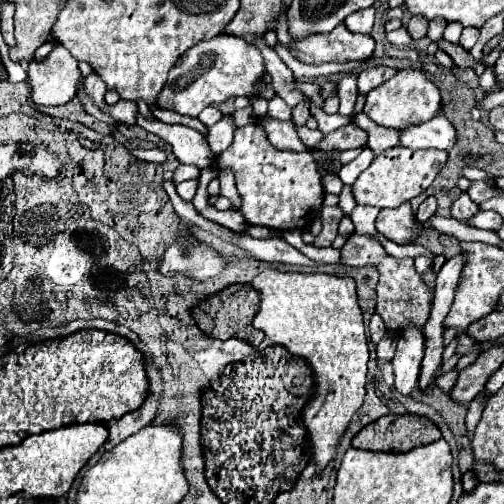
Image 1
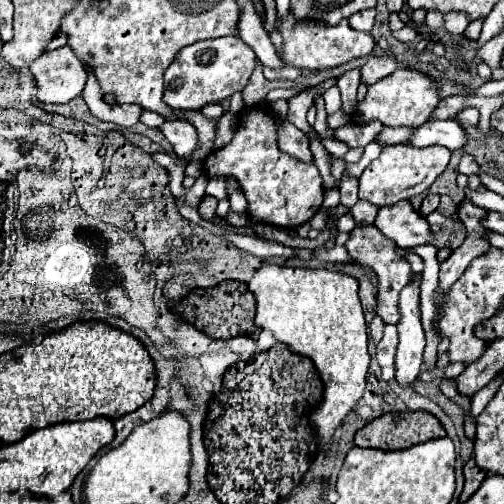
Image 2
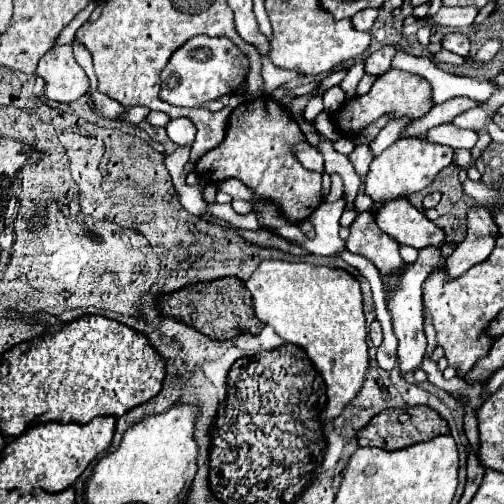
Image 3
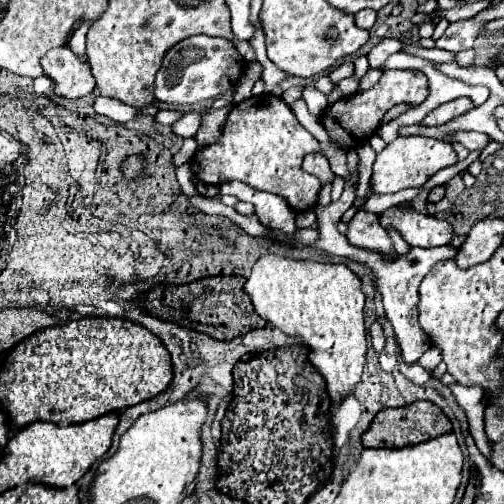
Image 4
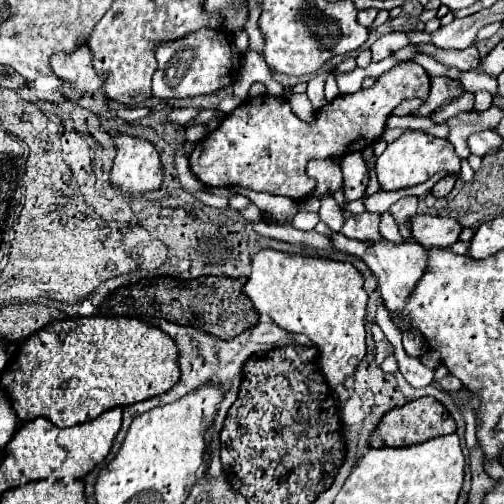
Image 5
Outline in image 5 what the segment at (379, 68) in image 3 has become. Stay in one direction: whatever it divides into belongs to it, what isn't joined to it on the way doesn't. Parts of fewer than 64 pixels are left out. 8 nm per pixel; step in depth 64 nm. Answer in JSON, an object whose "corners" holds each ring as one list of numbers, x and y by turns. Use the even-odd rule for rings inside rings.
{"corners":[[388,32,388,34,380,36,380,38,370,46,370,50,372,50,372,60,374,60,374,62,384,60,384,58,388,58,392,52,396,52,396,50,408,46,408,44,410,44,410,40,408,40,408,36,406,36,404,32]]}

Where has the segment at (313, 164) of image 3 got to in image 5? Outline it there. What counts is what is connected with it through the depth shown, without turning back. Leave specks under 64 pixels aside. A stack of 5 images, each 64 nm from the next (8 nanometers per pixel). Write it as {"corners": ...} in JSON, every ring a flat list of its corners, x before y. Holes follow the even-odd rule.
{"corners":[[312,160,306,168,308,176,312,176,316,180,316,188,312,190,312,196,322,198,328,194,334,194,336,190,344,188,344,180,342,180,342,170,336,162,332,160]]}

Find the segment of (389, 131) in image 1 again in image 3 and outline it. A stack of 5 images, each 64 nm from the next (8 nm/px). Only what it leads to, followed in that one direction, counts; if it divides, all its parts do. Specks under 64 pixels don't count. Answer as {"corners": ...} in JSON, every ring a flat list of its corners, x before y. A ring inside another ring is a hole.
{"corners":[[450,98,442,104,436,104,426,116,422,116,420,120,414,120,404,132,402,136,422,136,428,128,434,128,438,124,446,124,446,122,452,122,452,118,456,118,458,114,470,110,470,108,476,108,478,102,470,100,470,98],[481,130,478,132,478,142,476,143,476,146,470,150,470,152,472,152,472,158,474,158,474,160,478,160,478,158,480,158,480,154,482,154,490,142,491,137,486,131]]}

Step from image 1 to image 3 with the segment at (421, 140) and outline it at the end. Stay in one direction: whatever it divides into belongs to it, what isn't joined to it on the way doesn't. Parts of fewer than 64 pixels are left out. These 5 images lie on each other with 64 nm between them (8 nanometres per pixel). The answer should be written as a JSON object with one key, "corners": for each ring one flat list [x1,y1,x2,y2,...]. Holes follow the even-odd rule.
{"corners":[[440,124,432,130,426,132,424,136,428,142,436,142,436,144,446,144,450,148,474,148,478,142,478,134,474,130,462,130,456,128,452,124]]}

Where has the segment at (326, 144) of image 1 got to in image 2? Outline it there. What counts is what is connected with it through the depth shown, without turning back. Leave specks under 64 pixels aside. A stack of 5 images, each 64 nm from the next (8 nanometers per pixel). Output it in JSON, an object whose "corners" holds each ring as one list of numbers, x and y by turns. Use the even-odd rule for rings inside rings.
{"corners":[[378,120,368,122,368,124,346,124,346,126,334,130,334,138,346,142,352,148,354,146,366,146,372,140,376,140,380,130,382,130,382,124]]}

